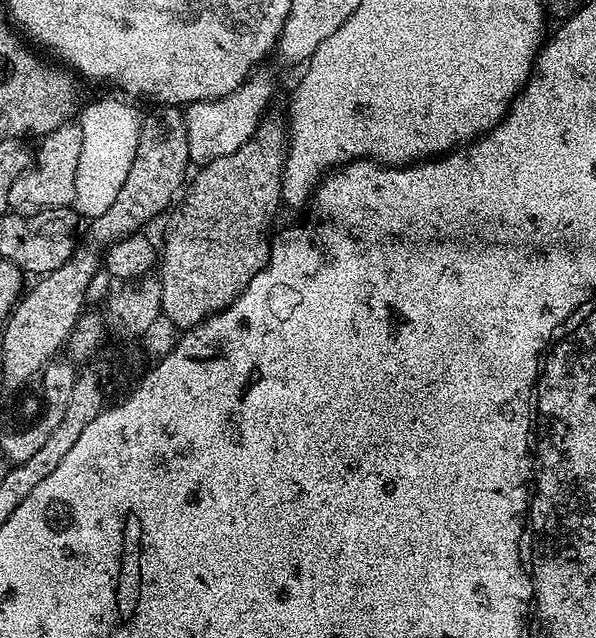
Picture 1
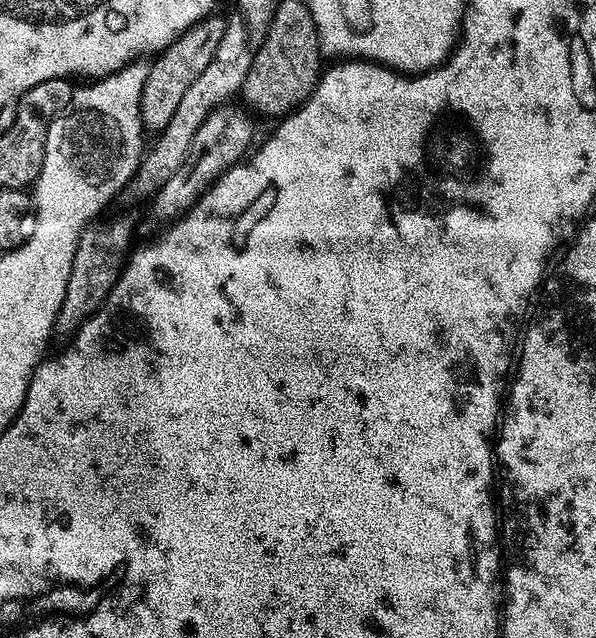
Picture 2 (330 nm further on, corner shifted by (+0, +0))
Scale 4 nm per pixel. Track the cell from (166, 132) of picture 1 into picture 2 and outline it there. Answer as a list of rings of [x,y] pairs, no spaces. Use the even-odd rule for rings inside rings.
[[[209,15],[189,27],[170,47],[164,49],[151,61],[140,103],[145,129],[153,132],[164,129],[178,110],[178,105],[182,102],[186,90],[190,88],[190,83],[194,82],[194,79],[198,78],[210,64],[228,24],[225,17],[220,18],[216,15]]]

